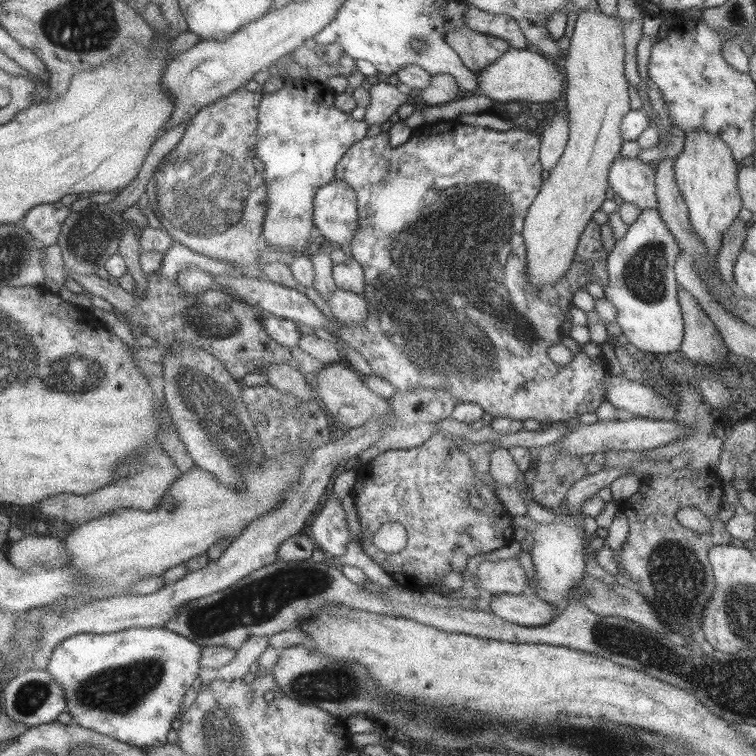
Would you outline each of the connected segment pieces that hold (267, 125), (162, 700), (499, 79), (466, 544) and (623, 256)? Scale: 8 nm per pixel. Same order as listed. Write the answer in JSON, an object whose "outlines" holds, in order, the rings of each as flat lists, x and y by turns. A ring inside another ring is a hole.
{"outlines":[[[313,81,299,86,283,84,275,92,262,96,257,116,256,127,256,158,263,163,262,180,265,186,265,217,261,223,261,235,264,244,279,247,285,253,304,254,313,241,313,195,321,185,330,182,335,177,335,168,345,152,359,140,365,137,368,125,365,121,353,120,349,112,343,112,334,106,337,95,330,87]],[[129,628,121,632,113,632,110,634,90,634,80,633,65,638,56,648,49,658,49,663,45,670,51,674,53,680,63,687,65,693,66,706,65,710,72,717,72,724,81,726,82,728,97,732,98,734,109,736,119,742,129,744,129,746,144,748,153,746,163,746,167,743,166,736,171,729,171,722,181,715,181,698,190,686,197,685,197,676,200,670,198,661,202,656,202,646,190,642,188,638,170,632,165,628]],[[510,46,499,58,477,74,476,93,493,102,551,102,557,101,561,97,561,92,565,92,564,80,566,75,563,60,548,59,530,47,519,50]],[[433,434,433,436,425,437,424,440,420,444,416,444,411,448,407,449,399,449,393,448,389,450,385,450,385,452,381,452,377,456,373,457,373,460,369,460,369,462,365,462,365,464,361,464,356,470,356,481,354,482,353,488,351,488,351,497,353,497,354,507,356,510,356,515,358,516,361,524,361,528,363,530,363,540,361,540,360,545,361,549,363,549,371,560,377,562,381,568,389,574,389,577,396,583,396,585,405,588,409,592,422,592,427,591,430,587,442,578,445,573,449,574,449,571,455,572,456,576,465,570,465,562,469,556,475,556,475,554,485,554,489,553,493,550,497,550,497,548,501,548,501,546,509,545,513,540,514,536,514,526,512,524,512,516,507,513,507,510,501,506,501,503,495,494,493,493,493,489,489,486,485,486,485,484,479,484,477,482,477,476,475,476,475,472,473,472,473,466,471,466,471,462,469,462,469,456,463,452,463,448,459,448,457,444,452,440,449,435],[471,485,475,485,475,490,478,493,478,496,485,503,485,505,480,509,475,509,471,507,467,501,467,493],[387,522,399,522,403,528,405,528,407,534,407,542,405,544,405,548,396,553,385,553,375,548,371,544,371,536,374,532,377,532,377,529,383,524]],[[645,208,605,258,607,286,602,287,603,299,617,309,615,322,628,342,656,356,679,351,682,341,683,321,673,274,673,264,680,252,657,208]]]}

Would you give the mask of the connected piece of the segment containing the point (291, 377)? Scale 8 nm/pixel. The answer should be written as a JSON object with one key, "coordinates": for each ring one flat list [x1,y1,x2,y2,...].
{"coordinates":[[267,364,265,368,257,368,255,372,266,376,267,385,285,394,297,396,297,400,307,402,309,398,315,397,306,377,295,370,292,364]]}

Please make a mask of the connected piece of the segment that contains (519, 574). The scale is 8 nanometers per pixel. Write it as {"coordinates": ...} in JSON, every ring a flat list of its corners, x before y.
{"coordinates":[[516,557,498,561,485,560,476,567,475,577,482,593,487,594,517,595,526,587,525,572]]}

